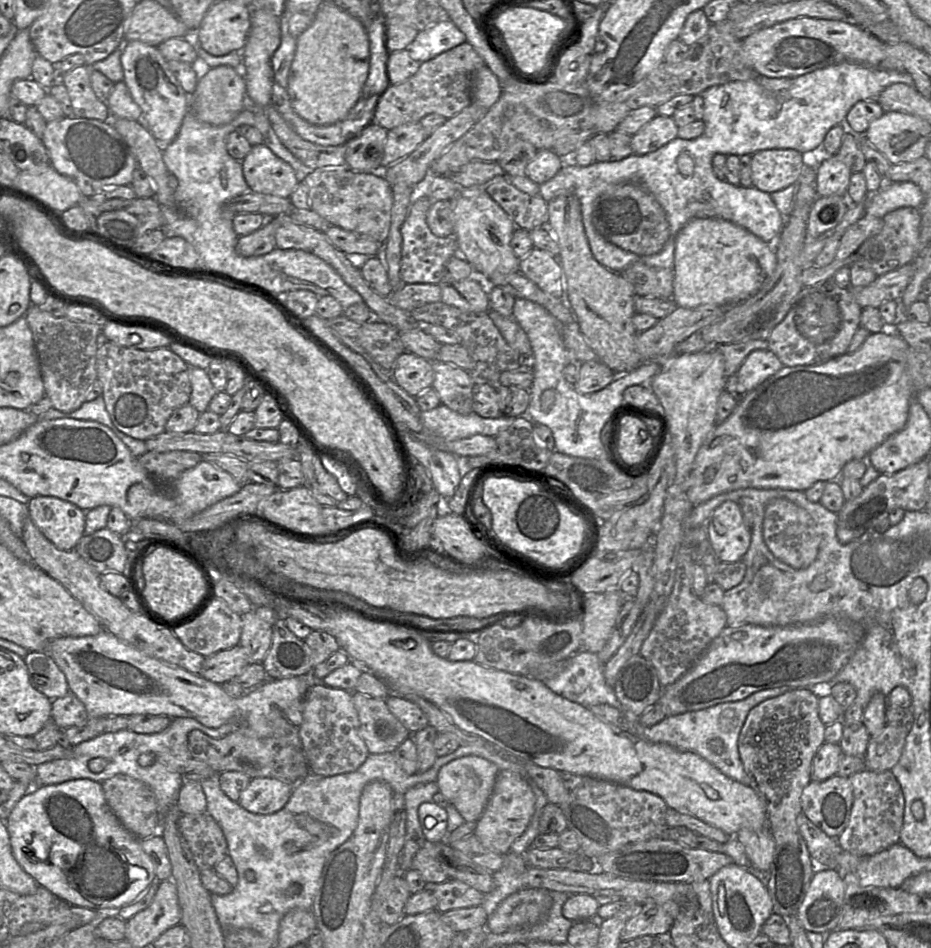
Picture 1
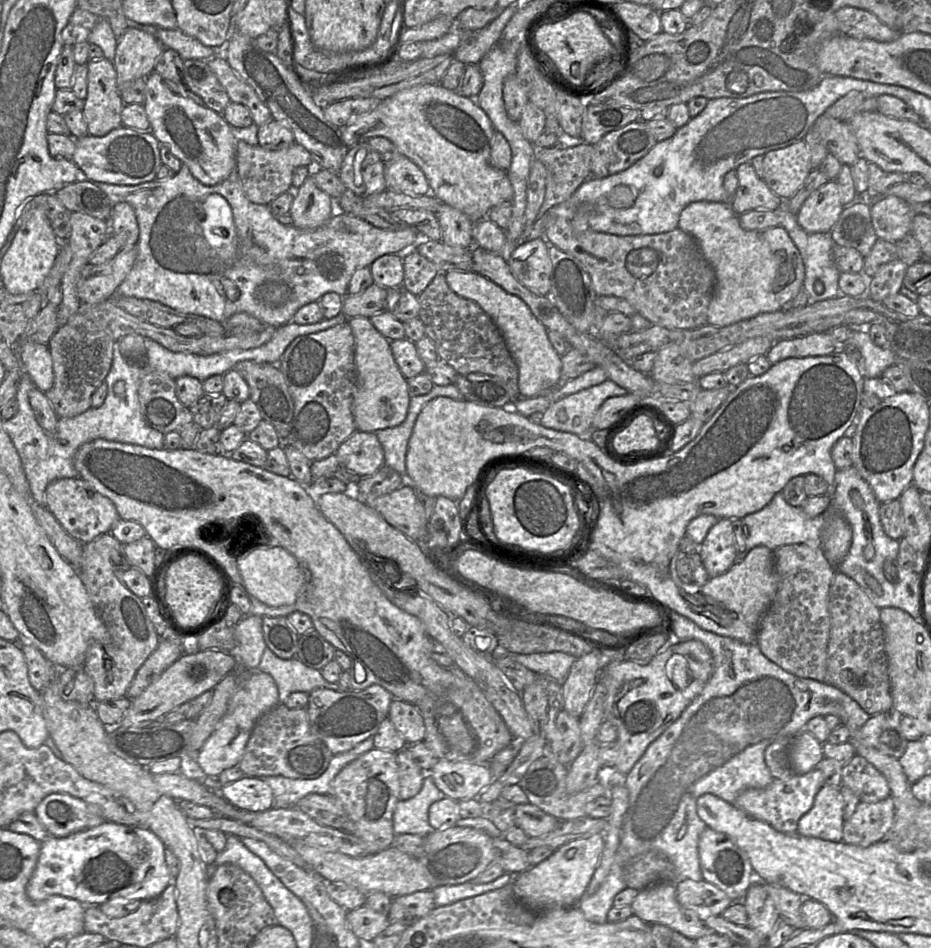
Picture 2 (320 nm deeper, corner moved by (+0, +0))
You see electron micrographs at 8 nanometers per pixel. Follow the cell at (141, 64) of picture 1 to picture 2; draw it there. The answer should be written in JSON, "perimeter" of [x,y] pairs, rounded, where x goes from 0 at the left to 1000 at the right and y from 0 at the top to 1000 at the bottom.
{"perimeter":[[[166,75],[157,81],[156,114],[161,138],[172,152],[178,152],[185,162],[200,174],[215,193],[230,196],[253,178],[256,149],[238,120],[186,97],[182,89]]]}

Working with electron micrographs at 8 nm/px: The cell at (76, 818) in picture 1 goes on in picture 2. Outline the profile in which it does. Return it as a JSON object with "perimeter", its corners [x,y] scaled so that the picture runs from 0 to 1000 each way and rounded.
{"perimeter":[[[118,866],[69,884],[52,882],[44,888],[40,912],[29,931],[28,943],[35,951],[66,944],[91,956],[106,956],[117,949],[163,948],[186,929],[176,898],[175,888],[160,874]]]}

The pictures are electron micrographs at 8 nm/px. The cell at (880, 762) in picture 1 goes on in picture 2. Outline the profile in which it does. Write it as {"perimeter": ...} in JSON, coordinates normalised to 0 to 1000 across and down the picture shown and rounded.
{"perimeter":[[[922,795],[905,806],[903,828],[913,831],[925,846],[940,847],[956,840],[948,816]]]}

